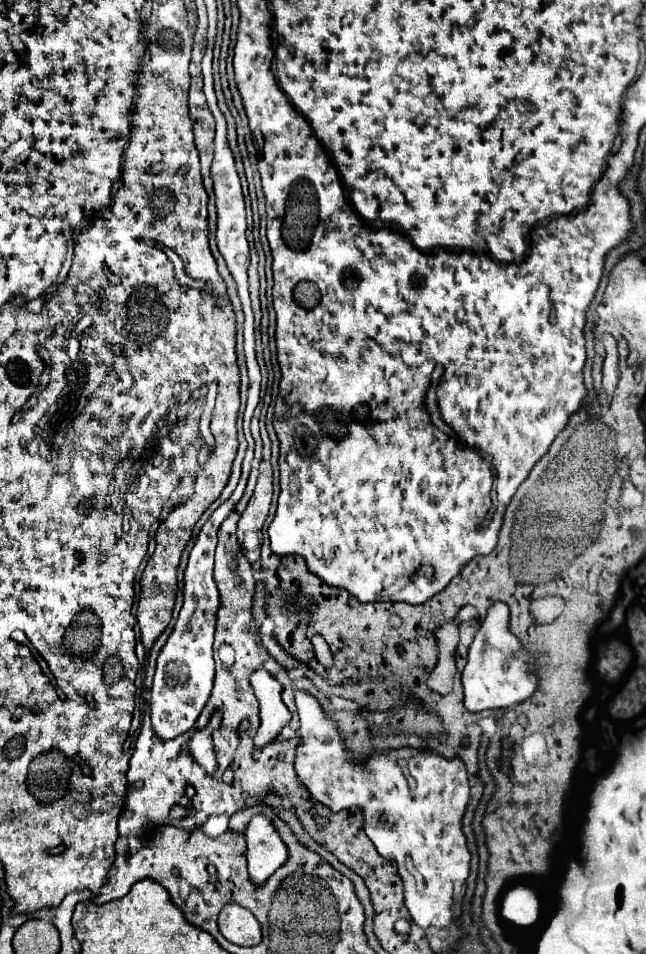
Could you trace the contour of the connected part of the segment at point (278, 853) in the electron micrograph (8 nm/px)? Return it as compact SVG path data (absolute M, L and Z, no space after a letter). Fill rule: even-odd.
M253 816L243 834L247 842L247 862L251 880L255 884L263 884L277 868L287 862L289 850L267 816Z

